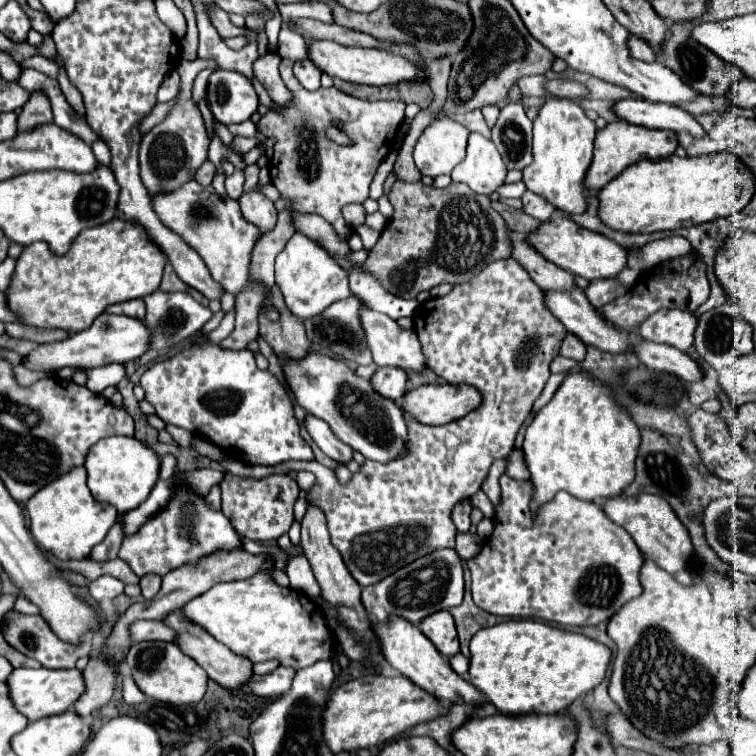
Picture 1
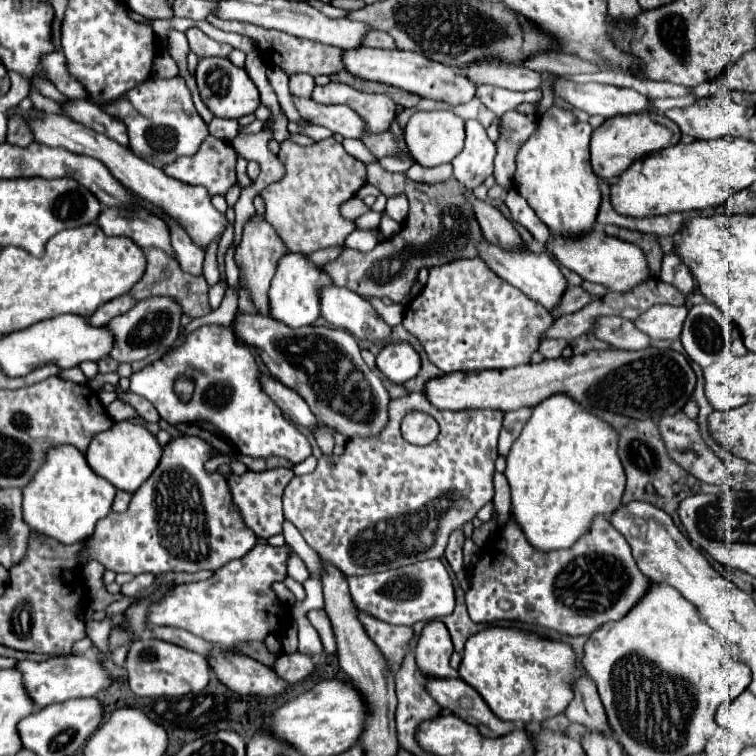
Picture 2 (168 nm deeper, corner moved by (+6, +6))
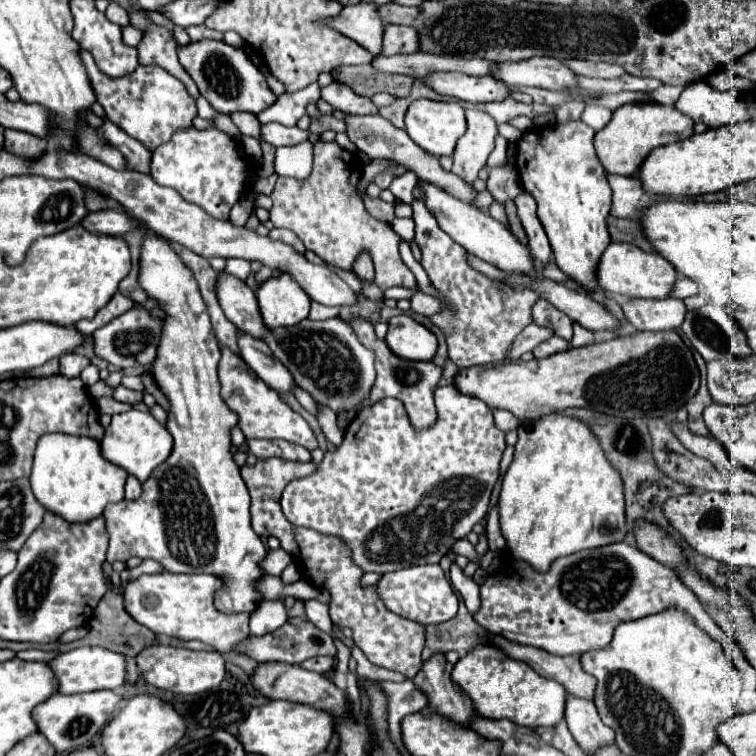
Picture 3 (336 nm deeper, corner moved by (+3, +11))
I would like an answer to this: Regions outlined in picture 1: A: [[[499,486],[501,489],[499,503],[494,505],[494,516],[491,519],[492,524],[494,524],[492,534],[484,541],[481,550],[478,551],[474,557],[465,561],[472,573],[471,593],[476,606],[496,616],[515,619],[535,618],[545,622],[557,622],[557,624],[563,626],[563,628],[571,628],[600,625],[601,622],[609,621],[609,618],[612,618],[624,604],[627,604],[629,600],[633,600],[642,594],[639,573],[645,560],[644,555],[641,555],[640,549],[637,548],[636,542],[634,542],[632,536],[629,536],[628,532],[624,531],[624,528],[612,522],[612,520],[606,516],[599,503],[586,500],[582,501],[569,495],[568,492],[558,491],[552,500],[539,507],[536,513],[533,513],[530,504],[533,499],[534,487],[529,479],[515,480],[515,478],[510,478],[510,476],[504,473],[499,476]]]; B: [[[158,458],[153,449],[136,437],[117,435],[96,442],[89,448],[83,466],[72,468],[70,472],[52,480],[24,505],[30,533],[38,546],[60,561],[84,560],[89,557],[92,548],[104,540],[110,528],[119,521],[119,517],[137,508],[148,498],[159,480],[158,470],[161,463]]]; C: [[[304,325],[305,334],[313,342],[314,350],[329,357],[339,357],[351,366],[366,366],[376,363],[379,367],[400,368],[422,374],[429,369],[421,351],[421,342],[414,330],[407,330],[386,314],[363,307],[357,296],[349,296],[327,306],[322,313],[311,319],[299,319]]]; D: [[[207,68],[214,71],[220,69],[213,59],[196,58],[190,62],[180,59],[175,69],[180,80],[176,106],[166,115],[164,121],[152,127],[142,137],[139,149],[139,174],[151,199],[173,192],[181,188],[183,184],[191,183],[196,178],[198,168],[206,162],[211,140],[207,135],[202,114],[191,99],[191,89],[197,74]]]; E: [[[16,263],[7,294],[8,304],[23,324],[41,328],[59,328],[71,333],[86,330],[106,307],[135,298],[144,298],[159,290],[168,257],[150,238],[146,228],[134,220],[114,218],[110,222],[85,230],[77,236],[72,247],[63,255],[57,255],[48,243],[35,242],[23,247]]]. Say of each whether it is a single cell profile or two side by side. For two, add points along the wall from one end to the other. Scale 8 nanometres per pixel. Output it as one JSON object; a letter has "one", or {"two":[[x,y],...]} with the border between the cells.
{"A":"one","B":{"two":[[83,464],[86,473],[86,485],[91,496],[98,502],[110,504],[120,515]]},"C":{"two":[[362,306],[359,310],[359,320],[364,330],[364,338],[371,352],[373,362]]},"D":"one","E":"one"}

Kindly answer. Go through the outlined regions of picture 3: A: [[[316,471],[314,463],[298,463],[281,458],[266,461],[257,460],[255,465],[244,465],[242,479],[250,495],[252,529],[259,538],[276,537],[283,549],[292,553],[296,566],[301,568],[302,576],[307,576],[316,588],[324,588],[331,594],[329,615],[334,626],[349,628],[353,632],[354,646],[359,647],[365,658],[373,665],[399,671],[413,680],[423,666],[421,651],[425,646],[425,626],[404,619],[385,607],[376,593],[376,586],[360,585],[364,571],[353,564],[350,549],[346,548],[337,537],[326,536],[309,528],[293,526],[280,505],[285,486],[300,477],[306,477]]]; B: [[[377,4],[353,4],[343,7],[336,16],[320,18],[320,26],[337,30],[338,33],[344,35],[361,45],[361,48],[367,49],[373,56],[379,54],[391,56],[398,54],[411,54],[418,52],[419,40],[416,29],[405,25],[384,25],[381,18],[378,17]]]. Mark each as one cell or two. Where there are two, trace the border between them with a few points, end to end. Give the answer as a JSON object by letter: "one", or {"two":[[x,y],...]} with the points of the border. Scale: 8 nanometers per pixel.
{"A":"one","B":{"two":[[384,25],[381,38],[382,53]]}}

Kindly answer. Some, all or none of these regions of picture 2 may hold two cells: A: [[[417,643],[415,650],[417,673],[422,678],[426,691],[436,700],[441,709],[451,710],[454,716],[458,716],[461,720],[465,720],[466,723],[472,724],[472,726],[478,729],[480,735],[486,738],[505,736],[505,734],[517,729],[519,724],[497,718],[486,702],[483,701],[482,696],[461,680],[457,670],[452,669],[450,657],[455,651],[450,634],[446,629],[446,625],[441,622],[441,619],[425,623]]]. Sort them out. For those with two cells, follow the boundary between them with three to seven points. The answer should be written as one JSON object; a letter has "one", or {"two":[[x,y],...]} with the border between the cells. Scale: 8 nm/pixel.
{"A":{"two":[[459,677],[440,678],[422,678]]}}

